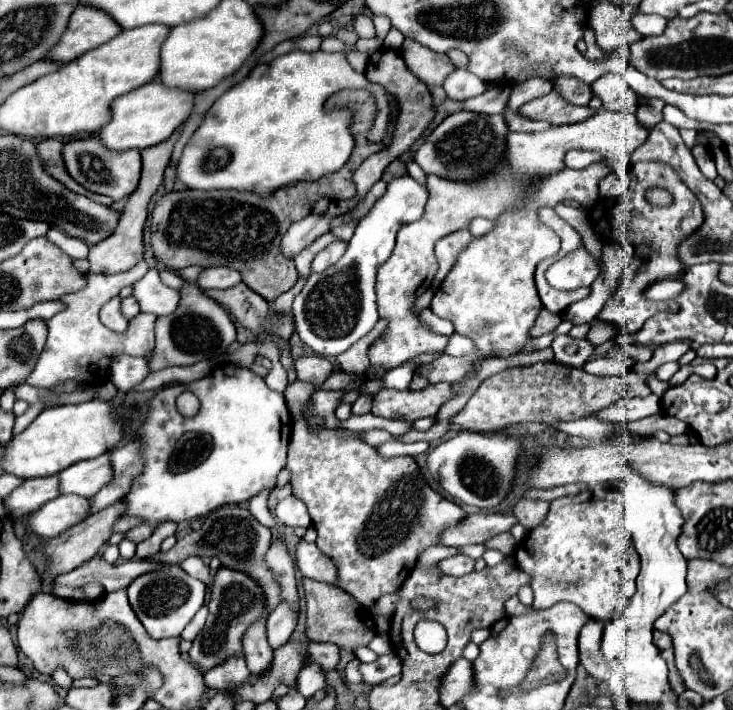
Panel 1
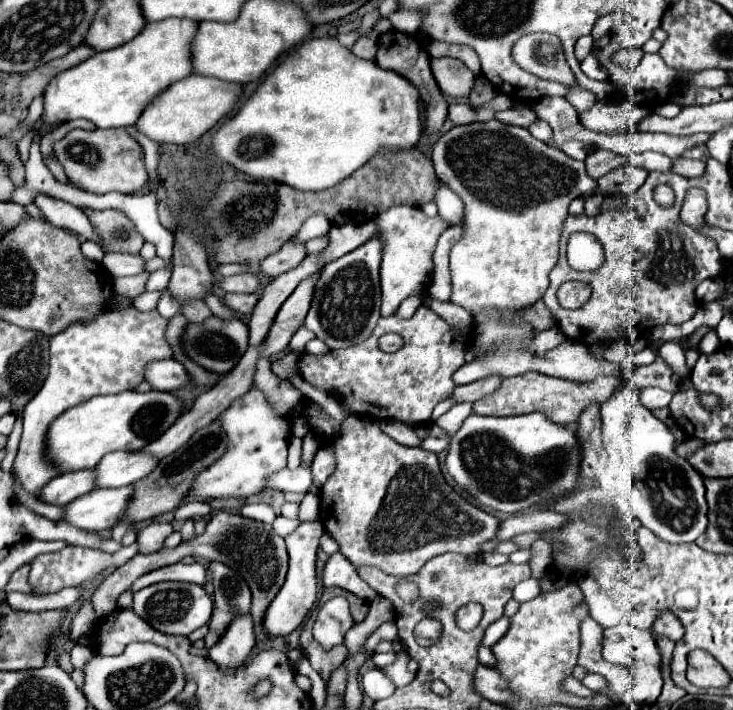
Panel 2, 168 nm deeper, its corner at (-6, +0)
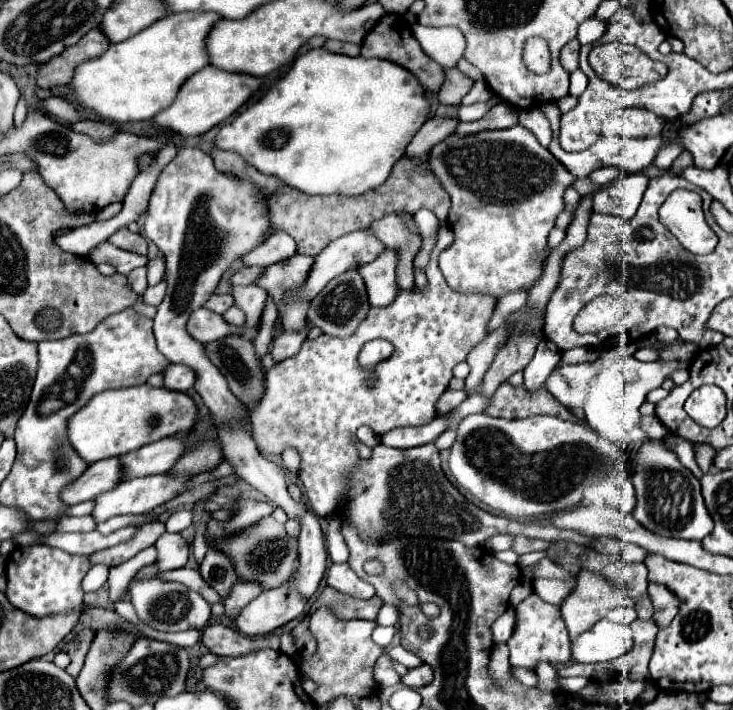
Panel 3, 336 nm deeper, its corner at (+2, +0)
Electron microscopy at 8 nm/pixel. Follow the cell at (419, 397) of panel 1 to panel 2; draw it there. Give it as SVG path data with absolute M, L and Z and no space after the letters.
M487 376L483 380L477 380L477 382L471 382L471 384L465 384L465 386L457 386L455 392L453 392L453 398L457 402L477 402L479 398L495 392L503 382L503 376Z

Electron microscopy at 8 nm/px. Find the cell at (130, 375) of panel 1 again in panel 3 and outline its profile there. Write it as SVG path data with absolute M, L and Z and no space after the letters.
M169 364L163 372L163 386L169 390L189 390L195 384L195 374L191 368L181 364Z

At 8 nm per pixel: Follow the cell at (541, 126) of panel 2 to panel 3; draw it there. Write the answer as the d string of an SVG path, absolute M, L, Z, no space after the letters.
M527 108L519 112L519 124L525 126L529 132L535 134L535 138L547 146L551 142L551 128L549 128L549 120L541 114L539 108Z

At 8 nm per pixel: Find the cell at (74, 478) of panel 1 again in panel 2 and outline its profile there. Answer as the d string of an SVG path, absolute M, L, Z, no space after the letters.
M111 452L97 464L97 488L119 488L135 484L159 466L159 460L147 452Z

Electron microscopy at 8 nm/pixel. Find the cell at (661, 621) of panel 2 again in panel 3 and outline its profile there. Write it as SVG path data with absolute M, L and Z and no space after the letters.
M655 582L649 584L649 598L655 608L655 614L653 614L655 626L665 628L665 624L671 624L673 616L677 614L677 598L665 586Z

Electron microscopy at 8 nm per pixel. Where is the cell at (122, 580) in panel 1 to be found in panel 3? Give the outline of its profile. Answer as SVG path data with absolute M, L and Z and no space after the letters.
M185 566L185 568L177 568L177 570L173 570L173 572L159 572L157 578L159 578L159 580L169 580L169 582L181 582L181 584L185 584L189 590L199 592L209 604L221 600L219 594L201 578L199 570L193 570L193 568L187 568L187 566Z

